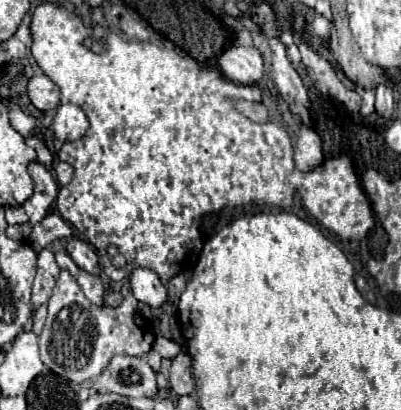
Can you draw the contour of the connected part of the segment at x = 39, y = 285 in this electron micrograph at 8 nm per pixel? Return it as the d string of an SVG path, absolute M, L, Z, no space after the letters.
M44 249L38 255L38 273L32 285L32 311L36 311L42 303L46 303L52 295L52 289L56 285L60 267L54 261L54 253L50 249Z

